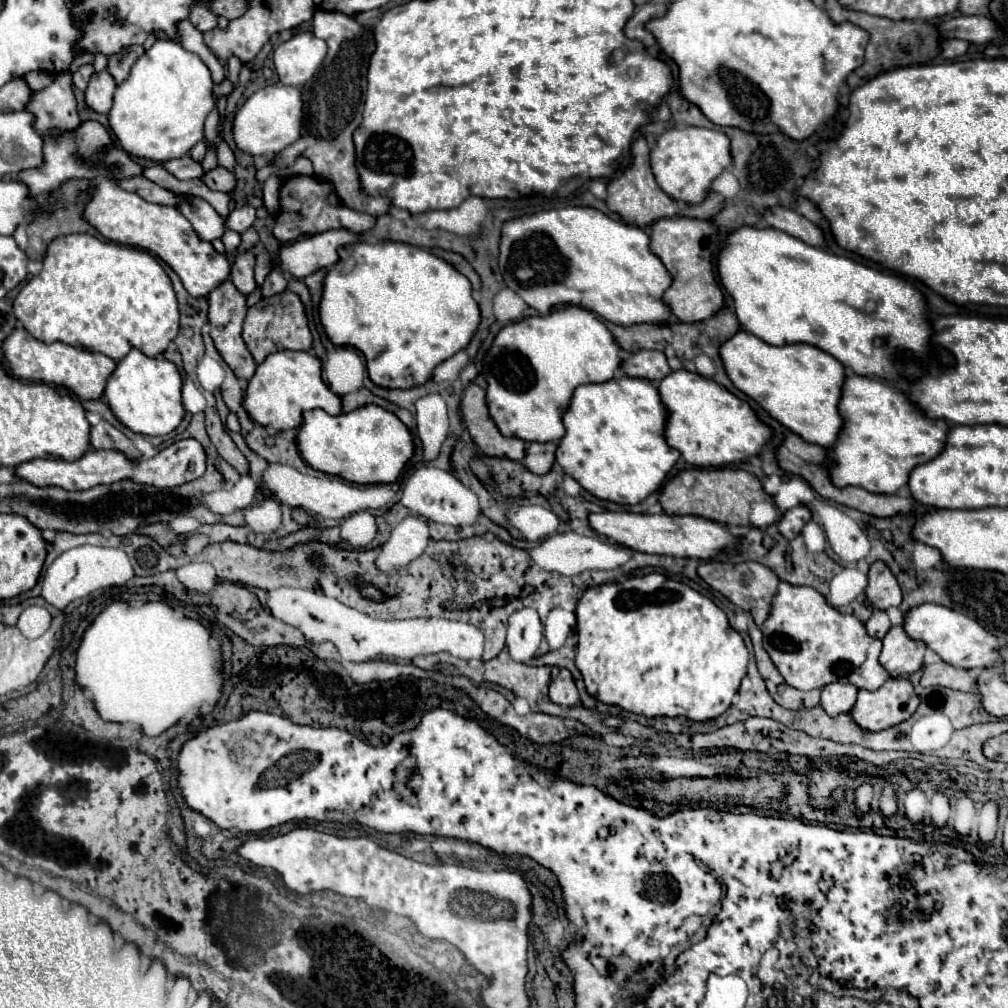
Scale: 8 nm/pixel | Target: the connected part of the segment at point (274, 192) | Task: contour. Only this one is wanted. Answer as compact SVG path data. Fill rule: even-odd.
M270 175L268 179L266 179L266 183L264 183L264 205L266 205L266 209L272 213L272 215L276 215L276 211L278 211L278 177L276 175Z

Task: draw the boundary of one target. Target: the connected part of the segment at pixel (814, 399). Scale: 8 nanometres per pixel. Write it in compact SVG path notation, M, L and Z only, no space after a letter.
M740 331L726 341L720 349L720 357L732 383L762 405L774 419L804 441L834 449L844 425L838 411L844 385L844 365L838 359L804 343L774 347L746 331Z

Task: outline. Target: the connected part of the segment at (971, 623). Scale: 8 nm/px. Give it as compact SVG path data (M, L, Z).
M926 603L920 607L914 607L912 611L906 613L904 629L912 639L922 639L928 647L932 647L946 663L960 667L960 669L974 669L974 667L1000 667L1002 665L1002 655L998 653L1000 643L998 639L982 629L974 619L946 609L942 605Z

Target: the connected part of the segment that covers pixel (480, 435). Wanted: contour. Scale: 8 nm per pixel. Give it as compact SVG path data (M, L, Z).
M476 377L464 391L462 415L466 429L470 431L474 443L482 449L484 455L522 461L526 455L526 441L504 437L494 425L494 421L490 421L484 387L486 387L484 377Z

